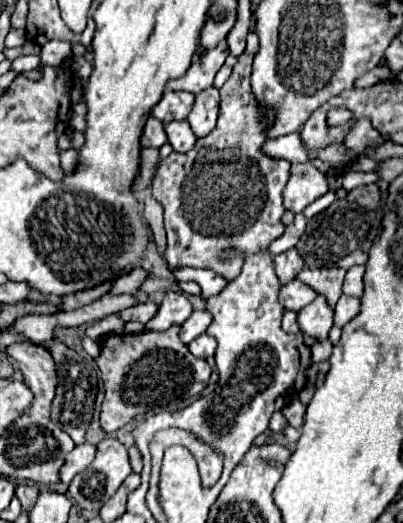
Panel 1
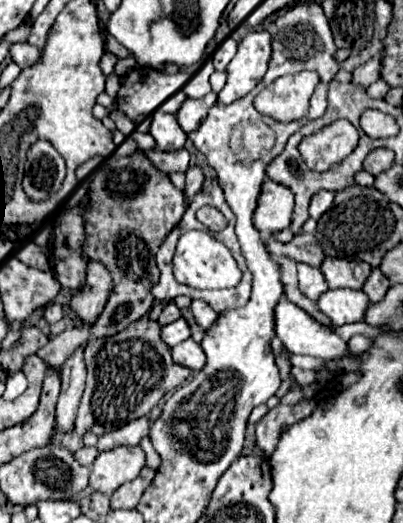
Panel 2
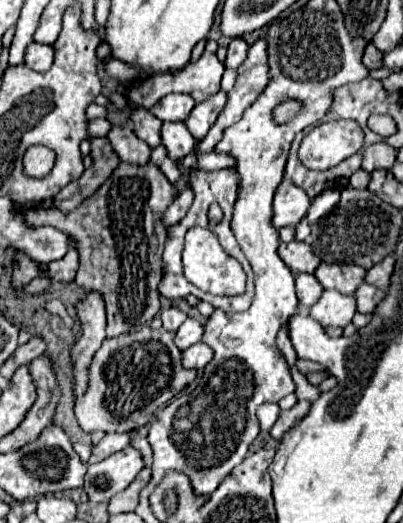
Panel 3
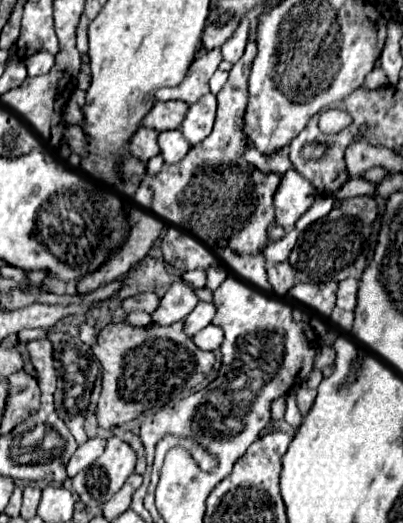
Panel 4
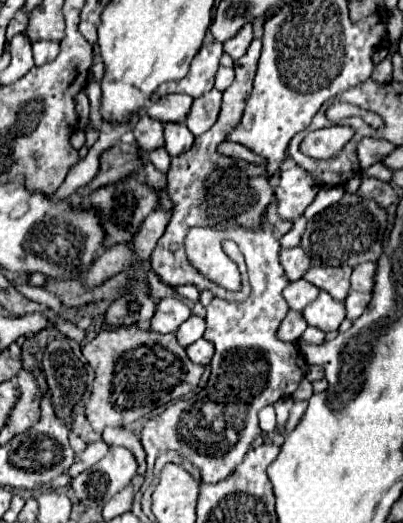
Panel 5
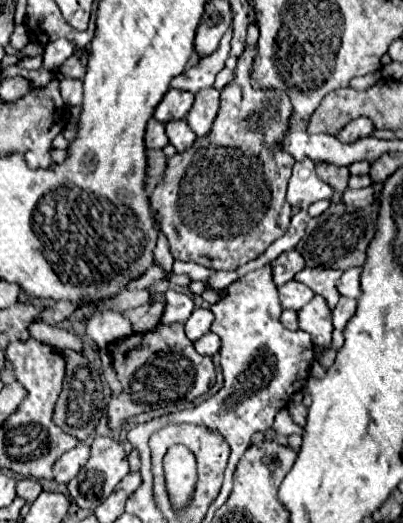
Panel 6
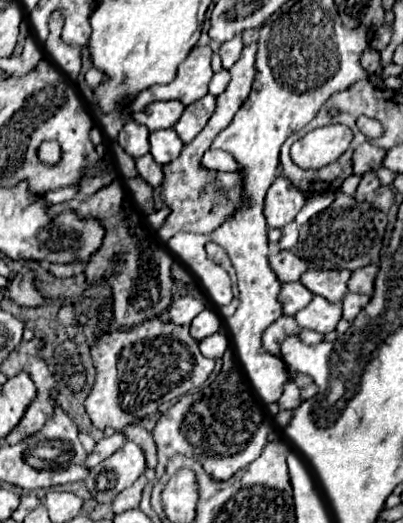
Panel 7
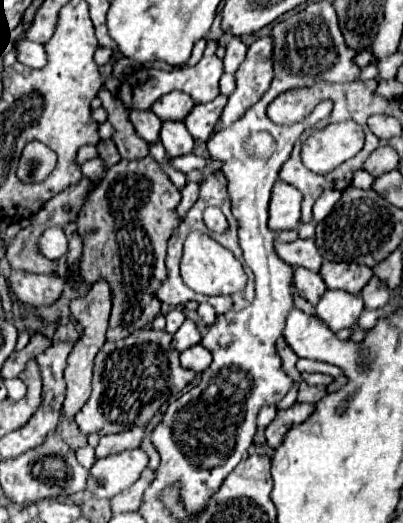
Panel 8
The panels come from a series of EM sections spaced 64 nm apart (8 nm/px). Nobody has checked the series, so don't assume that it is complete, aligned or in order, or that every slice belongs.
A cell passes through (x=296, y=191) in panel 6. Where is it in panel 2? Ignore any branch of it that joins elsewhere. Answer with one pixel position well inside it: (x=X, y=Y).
(x=274, y=210)

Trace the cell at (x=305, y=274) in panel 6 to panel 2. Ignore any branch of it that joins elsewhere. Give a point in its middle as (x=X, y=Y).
(x=342, y=274)

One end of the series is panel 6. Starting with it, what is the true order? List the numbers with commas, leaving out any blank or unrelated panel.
6, 1, 4, 5, 7, 3, 8, 2

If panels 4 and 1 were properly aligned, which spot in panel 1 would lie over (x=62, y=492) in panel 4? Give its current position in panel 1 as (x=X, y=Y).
(x=59, y=497)

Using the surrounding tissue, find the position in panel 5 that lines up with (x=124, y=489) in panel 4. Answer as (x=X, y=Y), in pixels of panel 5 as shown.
(x=122, y=492)

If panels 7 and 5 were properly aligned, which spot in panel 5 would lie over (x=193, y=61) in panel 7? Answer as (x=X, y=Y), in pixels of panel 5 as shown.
(x=202, y=56)

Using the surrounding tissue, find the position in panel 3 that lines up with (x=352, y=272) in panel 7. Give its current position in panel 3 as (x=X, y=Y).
(x=360, y=268)

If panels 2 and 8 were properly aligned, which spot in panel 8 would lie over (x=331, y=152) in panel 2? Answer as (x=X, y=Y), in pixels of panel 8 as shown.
(x=336, y=156)

